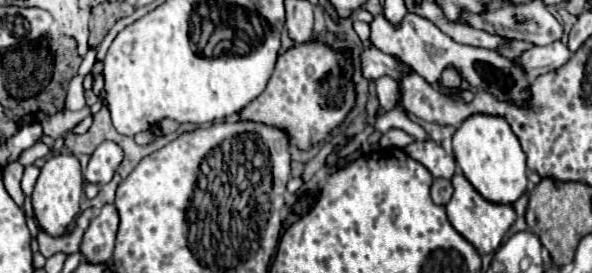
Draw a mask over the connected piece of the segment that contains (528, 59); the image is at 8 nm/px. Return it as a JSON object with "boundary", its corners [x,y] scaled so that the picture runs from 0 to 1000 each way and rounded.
{"boundary":[[[939,150],[922,172],[899,172],[878,209],[878,231],[895,282],[909,282],[936,260],[936,245],[956,238],[959,216],[963,216],[963,179],[956,179],[953,158]]]}

